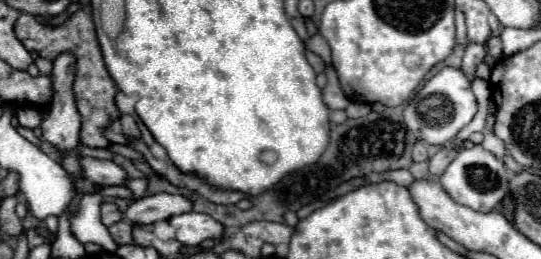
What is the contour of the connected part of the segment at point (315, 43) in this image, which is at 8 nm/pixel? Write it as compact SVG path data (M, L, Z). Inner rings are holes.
M319 34L315 38L309 38L309 48L315 50L327 64L331 64L331 48L327 46L327 42Z

